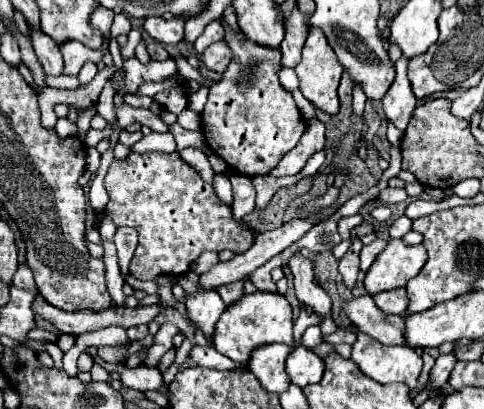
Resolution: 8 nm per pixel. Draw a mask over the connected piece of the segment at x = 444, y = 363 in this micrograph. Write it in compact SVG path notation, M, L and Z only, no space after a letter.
M452 352L450 354L442 354L442 356L436 358L436 364L434 364L432 372L430 372L430 380L432 380L432 384L436 388L442 388L446 384L446 380L448 380L448 376L450 376L450 372L452 372L456 362L458 362L458 358L454 358Z

